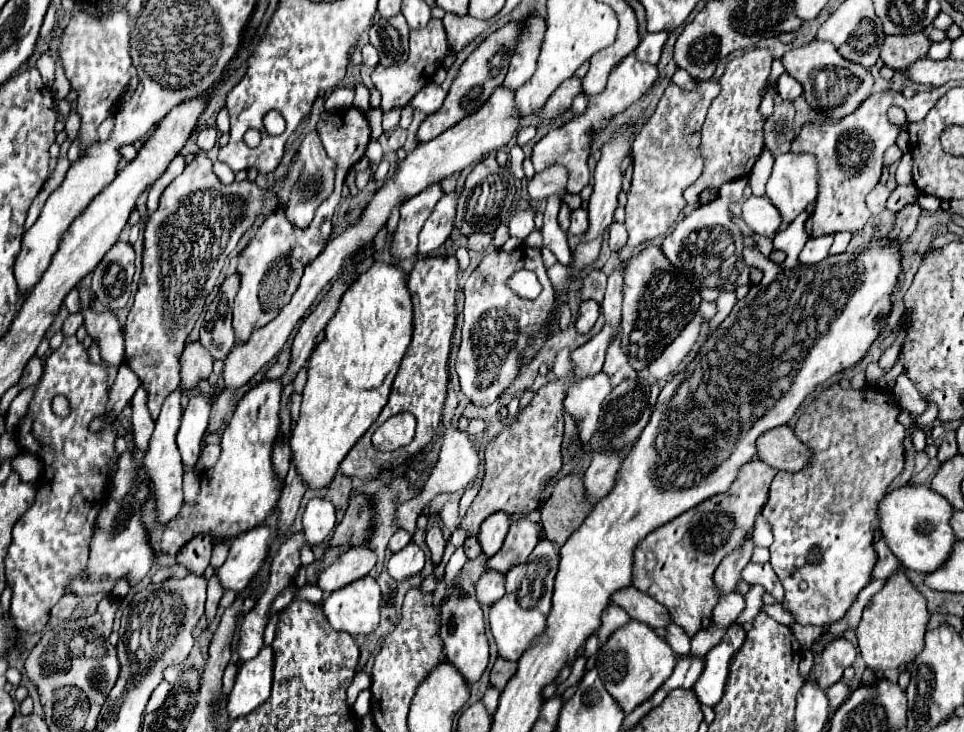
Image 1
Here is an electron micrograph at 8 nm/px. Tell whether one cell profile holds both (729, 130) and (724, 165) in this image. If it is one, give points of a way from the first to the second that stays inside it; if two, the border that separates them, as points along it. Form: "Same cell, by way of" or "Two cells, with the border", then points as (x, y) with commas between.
Same cell, by way of (723, 162)

